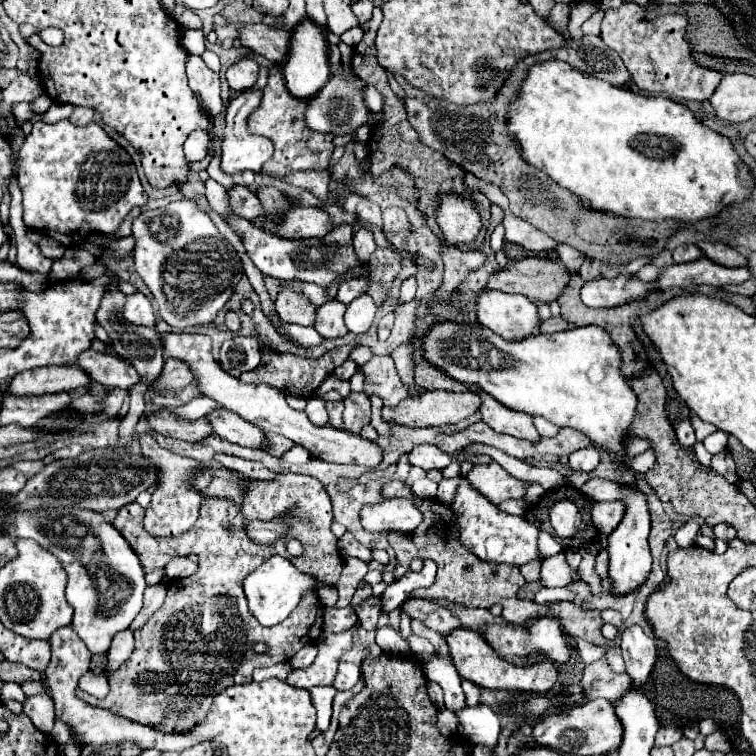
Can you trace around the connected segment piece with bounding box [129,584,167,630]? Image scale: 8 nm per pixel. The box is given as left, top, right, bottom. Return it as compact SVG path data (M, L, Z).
M163 584L149 586L149 588L145 590L145 604L143 604L141 612L135 616L135 620L131 622L129 630L137 630L137 628L141 628L141 626L147 622L147 618L149 618L149 616L163 604L163 600L165 600L165 592L167 592L167 588L165 588Z

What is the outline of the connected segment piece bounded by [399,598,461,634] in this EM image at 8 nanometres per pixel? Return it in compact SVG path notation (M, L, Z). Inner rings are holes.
M409 598L403 606L399 606L401 612L405 612L407 616L421 620L427 628L439 632L439 634L447 634L455 628L459 628L459 620L451 614L449 608L437 604L437 602L429 602L429 600L421 600L421 598Z

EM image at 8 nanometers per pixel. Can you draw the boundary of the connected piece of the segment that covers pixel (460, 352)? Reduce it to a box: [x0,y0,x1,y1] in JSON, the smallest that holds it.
[425,324,637,470]

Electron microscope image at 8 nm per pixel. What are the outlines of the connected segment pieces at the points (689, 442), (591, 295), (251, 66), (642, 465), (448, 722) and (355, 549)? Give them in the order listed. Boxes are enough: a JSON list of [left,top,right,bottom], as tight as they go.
[[675,418,697,446],[581,274,655,308],[227,58,259,92],[629,450,655,474],[437,710,457,736],[341,532,371,562]]

